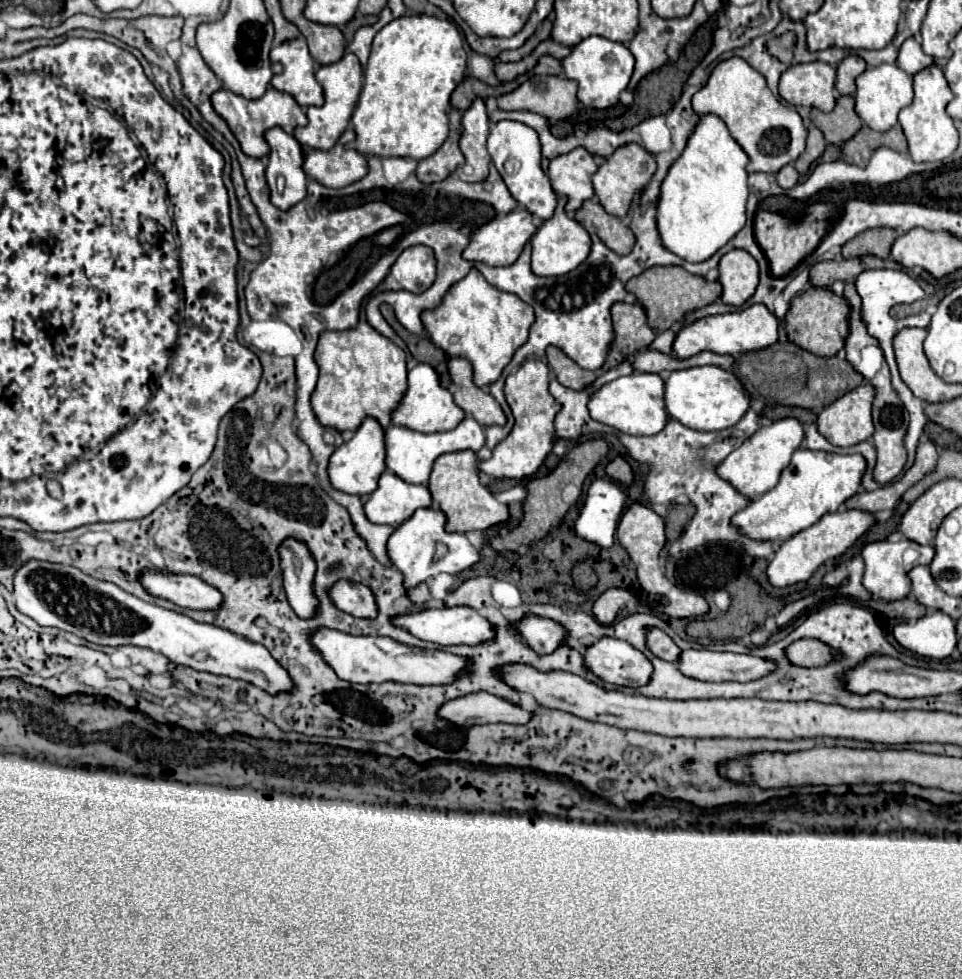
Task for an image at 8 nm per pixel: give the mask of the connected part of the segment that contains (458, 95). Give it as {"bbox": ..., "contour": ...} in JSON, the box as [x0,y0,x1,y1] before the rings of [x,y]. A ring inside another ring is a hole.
{"bbox":[451,78,487,110],"contour":[[[465,78],[451,94],[451,104],[457,108],[457,110],[467,110],[475,98],[487,98],[487,86],[481,84],[479,80],[475,78]]]}

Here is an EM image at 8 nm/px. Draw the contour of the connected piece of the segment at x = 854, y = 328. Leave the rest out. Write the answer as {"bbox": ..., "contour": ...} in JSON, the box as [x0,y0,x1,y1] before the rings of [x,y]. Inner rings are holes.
{"bbox":[843,282,877,364],"contour":[[[847,282],[843,294],[851,306],[851,320],[849,320],[851,328],[849,328],[849,336],[845,340],[845,352],[847,352],[847,360],[851,364],[859,364],[859,350],[867,344],[877,344],[877,338],[873,338],[867,332],[867,324],[861,318],[861,296],[855,290],[855,282]]]}

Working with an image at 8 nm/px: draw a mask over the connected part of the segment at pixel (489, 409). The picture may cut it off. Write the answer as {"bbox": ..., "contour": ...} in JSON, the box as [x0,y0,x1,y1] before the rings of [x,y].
{"bbox":[449,358,507,426],"contour":[[[451,358],[449,360],[449,374],[453,380],[453,396],[455,404],[465,412],[471,414],[481,426],[503,426],[507,424],[507,416],[497,404],[497,400],[483,388],[473,384],[473,368],[471,362],[465,358]]]}

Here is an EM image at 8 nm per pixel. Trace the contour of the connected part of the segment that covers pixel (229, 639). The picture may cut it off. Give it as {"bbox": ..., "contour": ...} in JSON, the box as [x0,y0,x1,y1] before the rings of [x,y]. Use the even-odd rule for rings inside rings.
{"bbox":[15,560,295,694],"contour":[[[31,560],[15,576],[17,610],[41,626],[55,626],[99,646],[141,646],[165,654],[173,664],[245,680],[267,694],[291,694],[295,684],[289,672],[257,642],[249,642],[213,624],[199,624],[185,614],[139,600],[113,582],[95,580],[73,566]]]}

